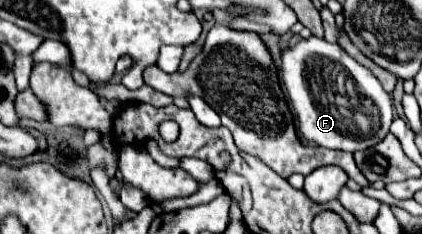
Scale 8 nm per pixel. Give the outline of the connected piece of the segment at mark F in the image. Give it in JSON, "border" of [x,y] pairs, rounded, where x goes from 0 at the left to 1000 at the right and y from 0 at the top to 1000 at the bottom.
{"border":[[[735,154],[730,171],[711,171],[697,205],[668,214],[659,342],[706,513],[706,564],[735,615],[848,650],[891,624],[924,556],[934,496],[929,419],[896,333],[801,188]]]}

